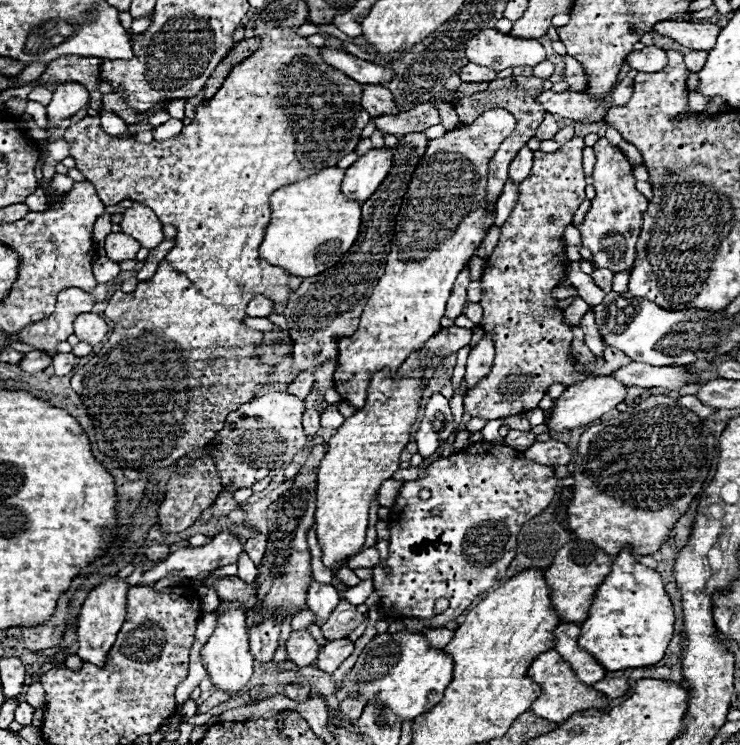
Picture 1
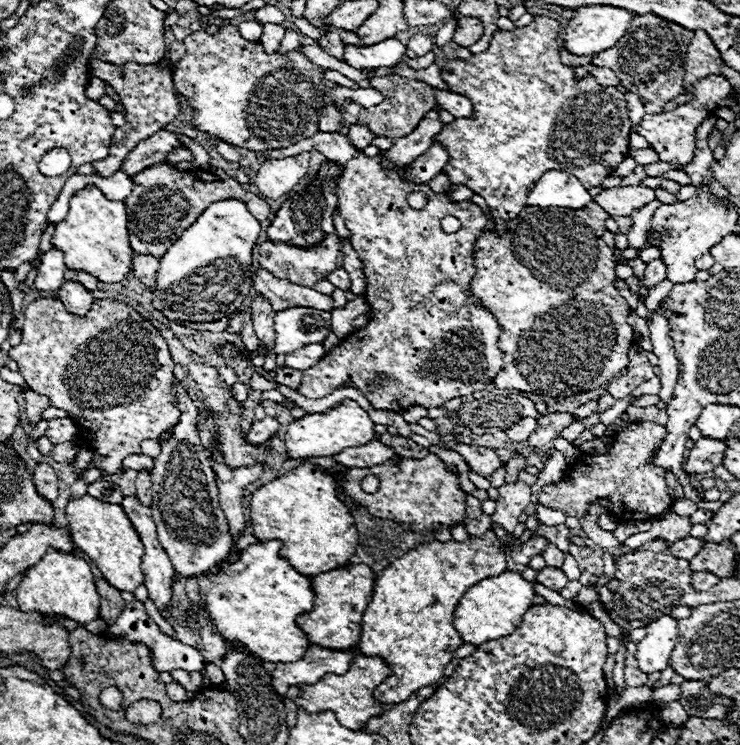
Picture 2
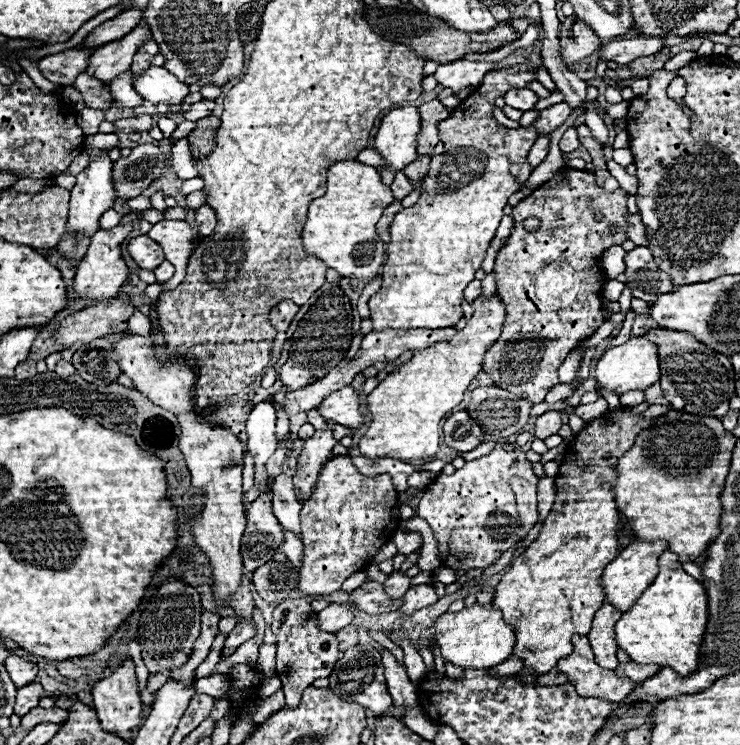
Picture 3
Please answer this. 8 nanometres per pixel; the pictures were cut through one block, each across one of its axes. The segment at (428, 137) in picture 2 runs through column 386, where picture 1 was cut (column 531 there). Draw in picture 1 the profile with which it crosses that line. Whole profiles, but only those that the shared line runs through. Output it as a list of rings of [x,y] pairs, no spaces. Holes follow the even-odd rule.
[[[524,146],[516,158],[510,162],[510,180],[512,182],[522,182],[532,168],[532,150],[528,146]]]

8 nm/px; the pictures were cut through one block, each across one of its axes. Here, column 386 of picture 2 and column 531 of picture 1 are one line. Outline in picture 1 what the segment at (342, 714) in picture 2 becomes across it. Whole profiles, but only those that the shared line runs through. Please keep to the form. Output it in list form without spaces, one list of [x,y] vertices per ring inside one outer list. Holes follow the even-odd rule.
[[[548,650],[544,652],[542,656],[538,656],[530,670],[528,670],[528,676],[540,684],[542,688],[542,694],[534,700],[532,704],[532,712],[538,714],[540,718],[546,718],[550,722],[562,722],[562,720],[568,720],[574,712],[580,712],[580,710],[588,710],[588,708],[594,708],[596,701],[601,700],[603,703],[607,703],[608,699],[602,692],[594,690],[592,686],[586,686],[582,684],[576,676],[574,676],[574,670],[570,668],[570,664],[556,652],[556,650]]]

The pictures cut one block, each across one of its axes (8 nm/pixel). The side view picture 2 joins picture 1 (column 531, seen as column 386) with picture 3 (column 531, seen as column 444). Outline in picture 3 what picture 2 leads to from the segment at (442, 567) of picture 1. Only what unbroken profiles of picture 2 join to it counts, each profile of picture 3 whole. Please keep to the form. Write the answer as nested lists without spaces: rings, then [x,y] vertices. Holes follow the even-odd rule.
[[[502,444],[482,458],[466,462],[464,468],[456,470],[454,474],[440,474],[424,492],[418,504],[418,516],[422,516],[430,528],[434,530],[434,538],[438,540],[440,560],[442,566],[452,570],[474,570],[474,568],[488,568],[492,562],[500,558],[512,544],[520,542],[536,524],[538,510],[536,510],[536,488],[538,476],[532,472],[532,464],[526,460],[522,450],[506,452]]]

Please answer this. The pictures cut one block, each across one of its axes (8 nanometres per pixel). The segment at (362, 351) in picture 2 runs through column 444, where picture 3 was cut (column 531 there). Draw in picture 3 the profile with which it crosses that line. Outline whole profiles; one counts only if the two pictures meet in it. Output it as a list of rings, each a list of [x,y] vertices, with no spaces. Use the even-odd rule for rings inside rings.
[[[564,168],[512,210],[514,228],[506,244],[500,248],[494,266],[496,292],[500,294],[508,314],[500,338],[484,356],[484,372],[494,380],[498,388],[514,392],[516,396],[522,396],[524,400],[530,400],[534,404],[544,402],[548,390],[558,384],[558,368],[566,360],[566,356],[602,326],[602,290],[606,274],[602,270],[600,258],[610,246],[628,240],[626,192],[618,188],[612,192],[612,198],[608,196],[610,194],[596,184],[594,174]],[[594,210],[604,216],[602,222],[594,220]],[[530,216],[540,220],[540,228],[536,232],[526,232],[522,228],[522,222]],[[610,224],[618,224],[616,234],[608,232]]]

